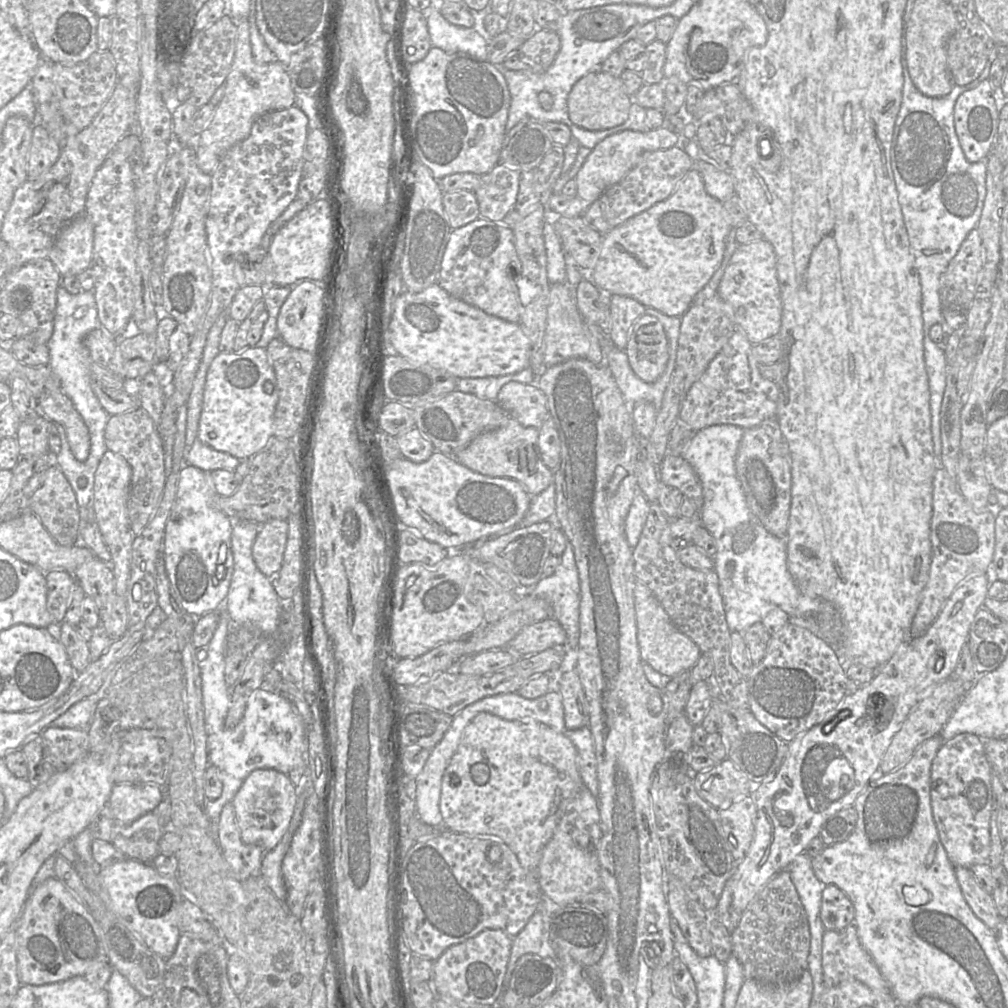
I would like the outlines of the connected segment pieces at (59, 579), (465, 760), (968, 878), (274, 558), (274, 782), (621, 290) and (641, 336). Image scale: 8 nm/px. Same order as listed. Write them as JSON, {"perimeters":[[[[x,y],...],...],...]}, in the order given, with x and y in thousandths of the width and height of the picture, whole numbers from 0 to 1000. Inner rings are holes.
{"perimeters":[[[[64,565],[46,568],[46,603],[52,613],[52,619],[60,619],[63,616],[67,593],[74,577],[76,576],[72,569]]],[[[483,706],[473,708],[460,723],[454,742],[438,772],[437,806],[447,825],[493,830],[505,839],[518,860],[532,866],[541,838],[548,830],[563,796],[579,780],[567,735],[527,712],[501,714]]],[[[947,860],[947,868],[954,887],[965,906],[980,921],[989,925],[996,912],[991,908],[984,888],[971,878],[962,861]]],[[[268,515],[258,522],[250,542],[255,563],[266,573],[278,565],[285,537],[284,516]]],[[[267,762],[250,765],[230,795],[240,834],[245,838],[258,839],[264,845],[271,843],[286,823],[295,792],[296,782],[290,777],[286,768]]],[[[688,166],[662,197],[649,202],[599,233],[591,264],[584,270],[583,274],[592,286],[602,293],[623,294],[632,298],[641,306],[649,306],[662,313],[676,314],[688,301],[690,292],[698,286],[714,265],[718,255],[720,236],[725,229],[726,226],[718,215],[717,201],[700,190],[694,171]]],[[[638,312],[625,327],[620,349],[630,372],[638,379],[650,379],[663,358],[663,337],[657,320]]]]}

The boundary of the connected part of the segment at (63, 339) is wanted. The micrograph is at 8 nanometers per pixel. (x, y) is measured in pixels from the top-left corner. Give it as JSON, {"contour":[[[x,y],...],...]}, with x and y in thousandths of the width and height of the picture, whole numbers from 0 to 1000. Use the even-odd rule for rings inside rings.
{"contour":[[[61,277],[57,287],[54,328],[47,339],[50,350],[48,363],[51,365],[53,371],[59,376],[61,387],[70,396],[88,426],[89,448],[84,457],[77,457],[69,445],[63,423],[58,420],[61,446],[54,453],[52,460],[57,460],[62,466],[75,491],[77,502],[80,505],[92,502],[94,469],[102,451],[107,446],[104,438],[104,427],[110,412],[101,404],[97,394],[91,386],[89,362],[93,358],[89,353],[87,345],[83,341],[85,332],[98,324],[101,324],[101,322],[97,314],[97,307],[92,288],[81,288],[77,292],[70,292],[63,285]],[[81,304],[86,306],[86,310],[82,314],[75,316],[73,314],[73,310]],[[79,473],[85,473],[87,476],[84,484],[79,484],[77,482],[76,477]]]}

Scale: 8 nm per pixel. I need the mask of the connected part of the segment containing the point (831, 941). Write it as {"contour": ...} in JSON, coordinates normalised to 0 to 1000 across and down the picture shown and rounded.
{"contour":[[[847,917],[832,924],[817,924],[815,931],[815,961],[817,979],[826,979],[840,971],[848,971],[866,982],[884,985],[882,976],[874,967],[864,947],[855,938]]]}

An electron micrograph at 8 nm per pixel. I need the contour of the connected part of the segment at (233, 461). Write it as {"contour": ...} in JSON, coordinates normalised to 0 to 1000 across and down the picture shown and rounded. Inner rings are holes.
{"contour":[[[194,436],[188,444],[184,441],[184,458],[202,467],[233,467],[239,456],[219,447],[215,447]]]}

